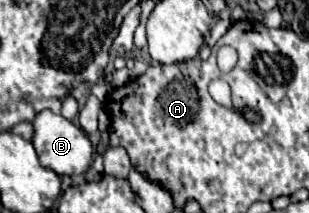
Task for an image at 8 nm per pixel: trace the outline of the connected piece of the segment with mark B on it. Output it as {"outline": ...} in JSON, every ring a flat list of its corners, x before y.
{"outline":[[50,110,40,112,32,124,34,124,32,144,38,152,38,158,40,158,42,166,54,170,56,174,68,174,68,176,86,174,90,170,94,148,92,148,92,142,88,138,88,134,82,128,74,126,72,122,68,122,60,114,52,114]]}

